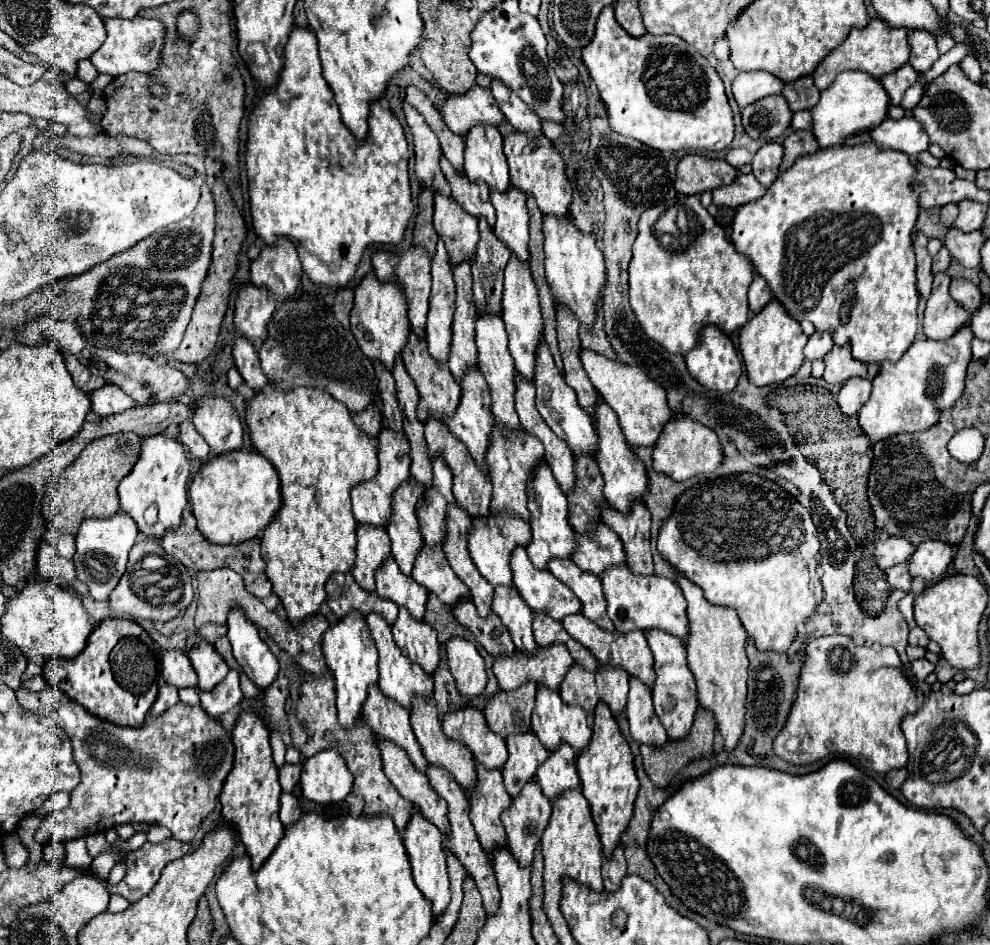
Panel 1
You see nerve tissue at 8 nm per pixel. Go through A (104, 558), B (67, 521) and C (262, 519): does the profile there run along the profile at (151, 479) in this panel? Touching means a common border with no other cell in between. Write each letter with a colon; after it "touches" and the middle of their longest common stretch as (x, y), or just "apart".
A: touches (131, 518)
B: touches (127, 475)
C: touches (187, 489)

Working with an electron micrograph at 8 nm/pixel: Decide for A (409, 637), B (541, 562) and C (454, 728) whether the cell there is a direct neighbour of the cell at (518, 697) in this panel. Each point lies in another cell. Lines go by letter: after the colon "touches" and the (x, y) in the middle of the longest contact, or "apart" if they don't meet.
A: apart
B: apart
C: touches (489, 727)

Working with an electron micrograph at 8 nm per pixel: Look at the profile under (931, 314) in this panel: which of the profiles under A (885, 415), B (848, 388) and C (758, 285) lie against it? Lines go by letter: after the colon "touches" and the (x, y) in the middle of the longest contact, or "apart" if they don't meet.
A: touches (950, 336)
B: apart
C: apart

